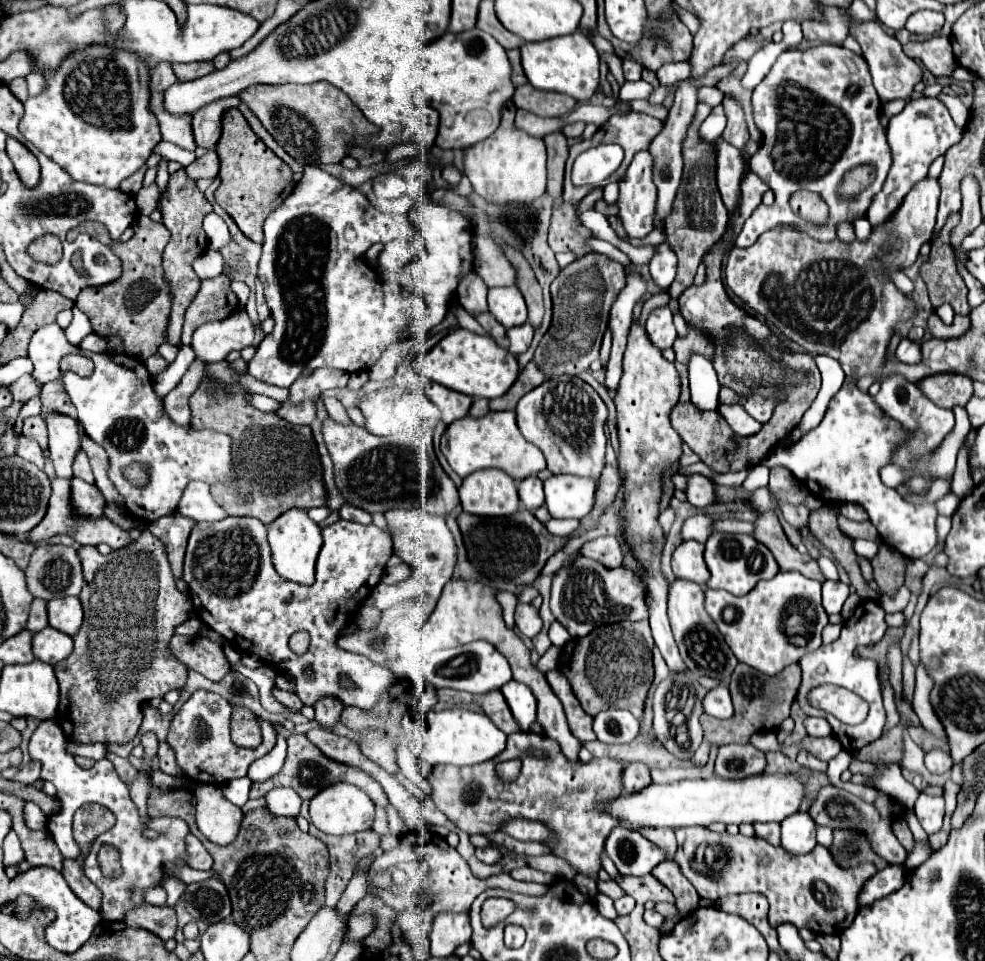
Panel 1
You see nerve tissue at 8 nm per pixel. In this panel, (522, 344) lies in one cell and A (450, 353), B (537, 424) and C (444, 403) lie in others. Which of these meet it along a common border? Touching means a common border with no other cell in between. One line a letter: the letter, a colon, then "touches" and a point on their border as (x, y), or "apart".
A: touches (509, 351)
B: apart
C: apart

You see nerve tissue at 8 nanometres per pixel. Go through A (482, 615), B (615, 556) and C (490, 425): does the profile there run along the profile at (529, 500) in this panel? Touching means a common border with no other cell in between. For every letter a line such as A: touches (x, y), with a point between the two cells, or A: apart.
A: apart
B: apart
C: touches (525, 478)

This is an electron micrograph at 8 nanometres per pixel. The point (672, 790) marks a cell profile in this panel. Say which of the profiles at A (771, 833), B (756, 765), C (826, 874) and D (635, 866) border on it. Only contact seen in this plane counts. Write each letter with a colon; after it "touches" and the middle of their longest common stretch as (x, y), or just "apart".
A: touches (766, 821)
B: touches (741, 777)
C: touches (692, 825)
D: touches (628, 828)

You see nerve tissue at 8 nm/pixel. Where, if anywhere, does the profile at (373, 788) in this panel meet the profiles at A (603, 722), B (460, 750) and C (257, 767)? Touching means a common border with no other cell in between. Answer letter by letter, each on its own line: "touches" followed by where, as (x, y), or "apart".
A: apart
B: apart
C: touches (279, 769)

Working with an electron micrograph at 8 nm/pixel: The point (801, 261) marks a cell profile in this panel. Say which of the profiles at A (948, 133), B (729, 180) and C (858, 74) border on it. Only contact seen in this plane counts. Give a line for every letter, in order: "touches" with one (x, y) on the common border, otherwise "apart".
A: touches (900, 204)
B: apart
C: touches (788, 227)

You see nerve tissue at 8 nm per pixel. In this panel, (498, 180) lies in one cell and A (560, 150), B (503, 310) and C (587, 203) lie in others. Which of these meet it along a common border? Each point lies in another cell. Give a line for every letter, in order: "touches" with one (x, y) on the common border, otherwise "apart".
A: touches (546, 163)
B: apart
C: apart

